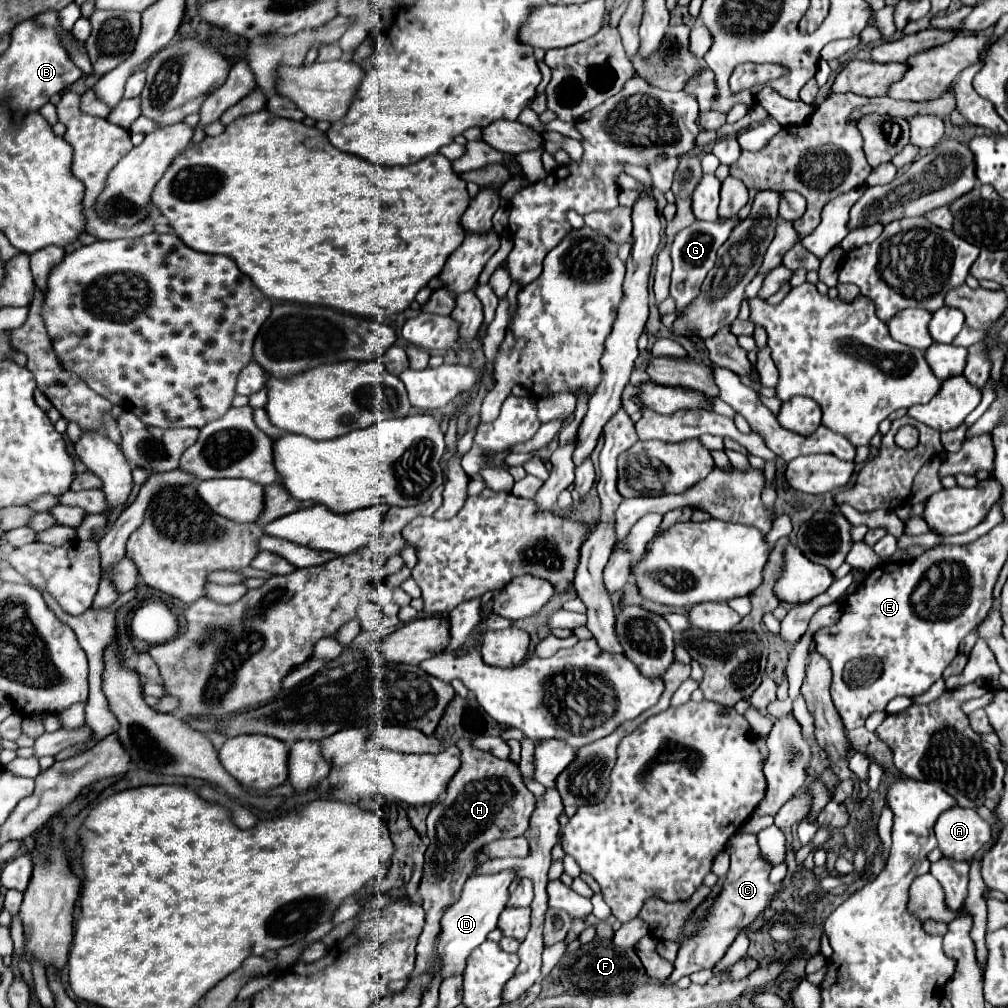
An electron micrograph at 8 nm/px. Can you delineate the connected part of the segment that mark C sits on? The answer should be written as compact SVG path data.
M736 832L730 840L728 840L728 854L730 854L730 872L724 884L724 890L720 892L718 900L714 902L714 906L708 912L708 918L696 928L694 936L684 942L678 950L676 962L674 962L674 972L666 978L666 984L672 986L676 984L682 976L690 976L692 972L698 970L712 970L722 956L726 954L728 946L734 942L734 938L738 936L738 932L748 926L772 900L772 894L778 892L778 884L770 884L768 882L768 874L772 870L772 864L768 860L762 858L756 834L748 834L748 832Z

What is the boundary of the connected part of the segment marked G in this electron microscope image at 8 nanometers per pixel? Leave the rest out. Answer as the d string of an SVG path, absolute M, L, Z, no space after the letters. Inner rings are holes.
M694 222L688 228L680 230L674 236L672 242L672 262L674 262L674 272L672 272L672 284L670 284L670 296L676 302L676 314L678 318L682 316L684 308L688 308L692 304L692 300L698 298L700 294L700 286L708 274L708 270L714 266L716 262L716 250L726 242L726 238L730 236L734 228L734 222L722 222L722 224L706 224L706 222Z

